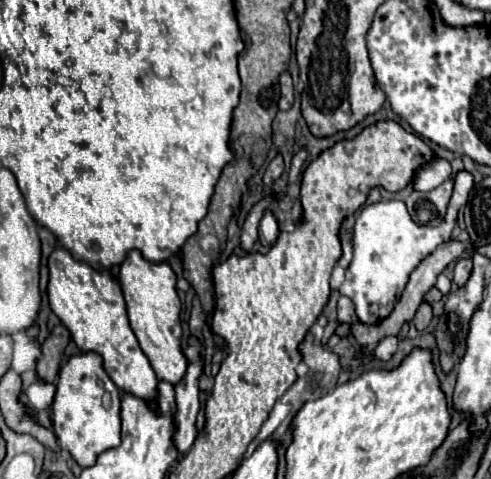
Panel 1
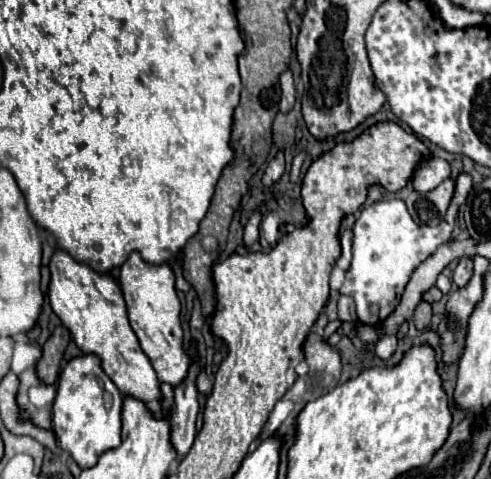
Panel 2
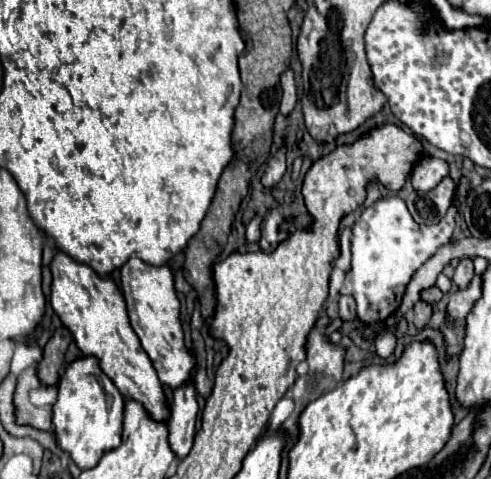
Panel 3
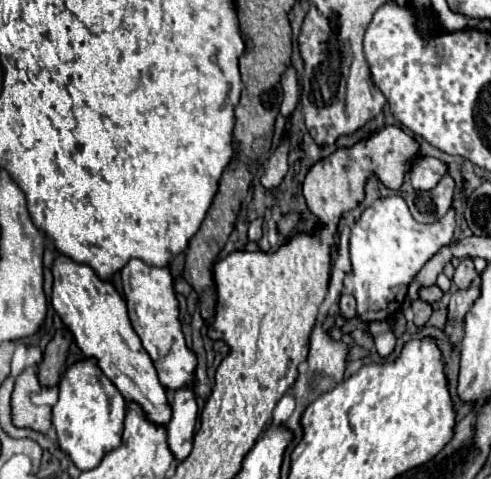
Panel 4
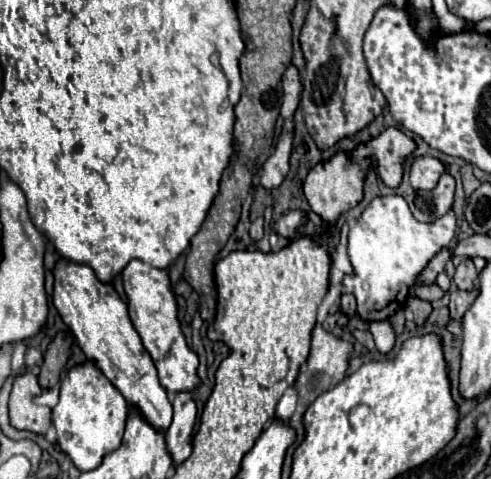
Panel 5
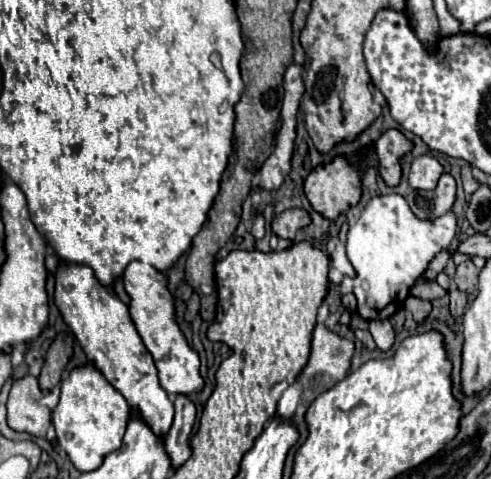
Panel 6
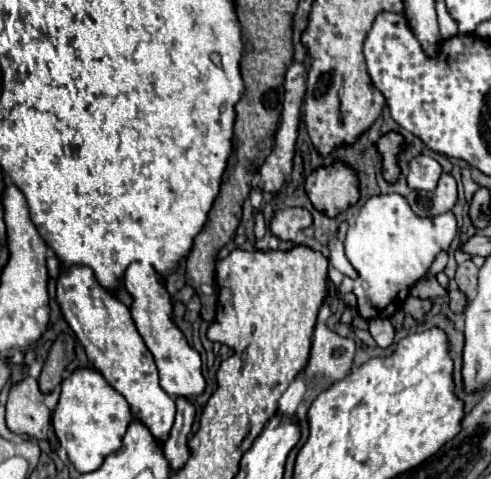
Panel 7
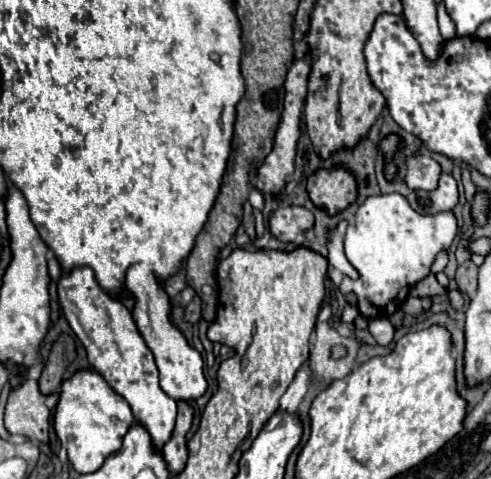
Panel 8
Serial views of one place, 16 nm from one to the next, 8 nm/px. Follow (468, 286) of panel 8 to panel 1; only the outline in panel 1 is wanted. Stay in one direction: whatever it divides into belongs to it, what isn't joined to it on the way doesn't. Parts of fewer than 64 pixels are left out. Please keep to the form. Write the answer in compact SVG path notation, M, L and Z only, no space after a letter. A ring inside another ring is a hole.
M460 258L460 260L456 262L456 266L454 266L454 282L456 282L458 286L462 286L462 284L468 280L470 270L472 270L472 260L470 260L470 258Z

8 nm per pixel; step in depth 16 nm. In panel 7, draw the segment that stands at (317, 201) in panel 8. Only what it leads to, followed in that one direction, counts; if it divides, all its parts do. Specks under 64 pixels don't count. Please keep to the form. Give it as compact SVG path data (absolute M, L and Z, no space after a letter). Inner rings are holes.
M344 160L316 168L304 188L312 206L328 218L336 218L360 200L358 172Z

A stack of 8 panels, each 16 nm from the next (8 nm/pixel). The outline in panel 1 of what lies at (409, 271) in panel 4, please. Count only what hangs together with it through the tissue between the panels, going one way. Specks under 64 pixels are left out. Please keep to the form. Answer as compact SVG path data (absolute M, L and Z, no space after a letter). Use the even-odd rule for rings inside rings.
M460 170L452 178L452 182L454 182L454 194L440 226L434 226L434 228L418 226L410 218L404 202L396 202L396 200L380 200L376 204L370 204L358 216L354 224L354 232L352 232L354 256L346 270L346 280L340 286L340 294L348 296L354 302L356 316L362 324L378 324L380 320L384 320L396 306L408 282L410 272L430 252L434 252L436 246L450 240L452 228L458 218L458 210L462 204L466 204L468 192L474 186L474 176L468 170Z

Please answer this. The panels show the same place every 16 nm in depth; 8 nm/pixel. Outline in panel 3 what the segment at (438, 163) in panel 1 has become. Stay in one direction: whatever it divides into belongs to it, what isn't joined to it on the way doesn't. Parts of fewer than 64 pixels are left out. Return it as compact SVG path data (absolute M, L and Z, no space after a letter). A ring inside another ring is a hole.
M422 158L414 170L412 170L412 186L418 192L428 192L432 188L436 188L440 184L440 180L444 180L444 176L450 174L450 166L446 160L440 158Z

